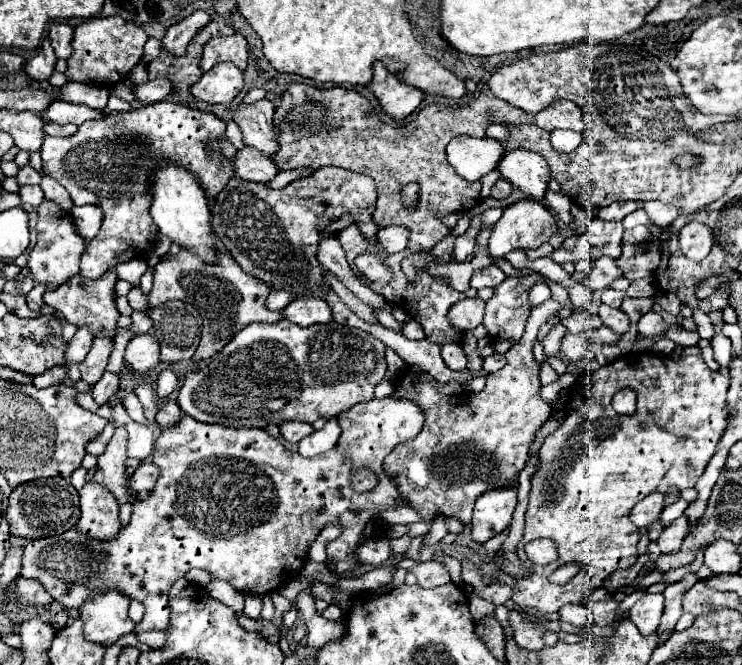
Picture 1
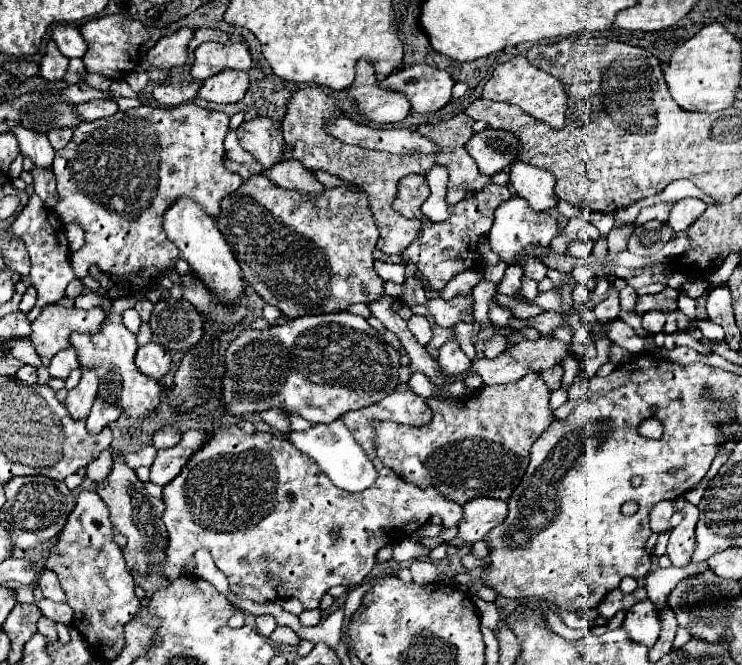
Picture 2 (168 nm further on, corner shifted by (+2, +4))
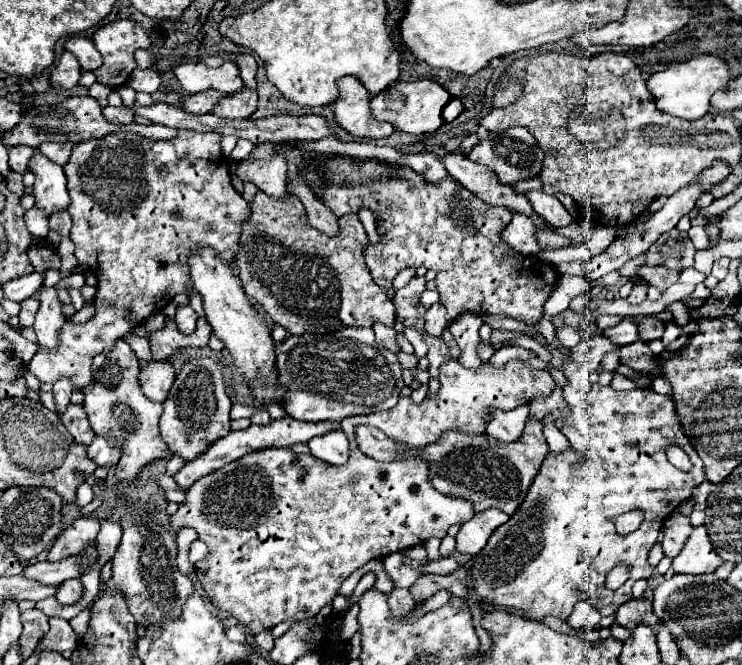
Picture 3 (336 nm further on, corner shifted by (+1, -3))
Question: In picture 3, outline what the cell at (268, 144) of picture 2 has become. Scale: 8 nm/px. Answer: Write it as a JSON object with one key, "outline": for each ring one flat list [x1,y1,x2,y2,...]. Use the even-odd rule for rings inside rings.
{"outline":[[275,155,267,163,241,163,237,177,247,183,255,183,259,191,273,199,285,199,287,193,287,163,281,155]]}

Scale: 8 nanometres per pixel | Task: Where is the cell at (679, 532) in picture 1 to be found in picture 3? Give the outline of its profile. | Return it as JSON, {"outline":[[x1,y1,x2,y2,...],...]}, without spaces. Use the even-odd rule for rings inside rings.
{"outline":[[695,527,693,535,689,537,689,543,685,545,685,551,673,559,675,573,689,573,689,575,701,575,701,573,713,573,717,567,721,567,725,561,715,553,705,527]]}

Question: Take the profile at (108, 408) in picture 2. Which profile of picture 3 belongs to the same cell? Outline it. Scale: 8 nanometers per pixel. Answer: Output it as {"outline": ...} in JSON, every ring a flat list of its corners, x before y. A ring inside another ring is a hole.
{"outline":[[97,437,87,449,89,449,89,457,91,457,99,467,109,467,109,469,113,469,113,467,117,465,119,457,121,457,121,451,109,447,107,439,101,439,101,437]]}

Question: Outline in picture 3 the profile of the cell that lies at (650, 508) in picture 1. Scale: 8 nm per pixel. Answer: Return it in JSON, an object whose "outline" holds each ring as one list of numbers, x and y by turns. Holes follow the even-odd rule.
{"outline":[[671,515,669,521,665,521,665,537,663,537,663,551,667,557,677,557,685,545,685,541,691,537,693,525,689,521,689,517,683,515]]}

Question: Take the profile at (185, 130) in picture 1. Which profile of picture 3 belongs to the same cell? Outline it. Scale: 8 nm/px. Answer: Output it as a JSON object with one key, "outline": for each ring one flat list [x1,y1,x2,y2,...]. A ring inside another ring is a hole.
{"outline":[[183,129,173,141,149,141,133,133,89,139,89,143,77,143,73,147,71,159,63,169,71,195,69,215,73,219,71,241,75,243,75,257,81,265,91,267,99,281,93,299,95,315,79,325,67,320,61,329,61,347,57,351,35,353,27,369,41,383,55,383,67,377,71,379,73,391,81,391,93,381,91,365,95,355,109,353,117,339,133,333,135,327,149,315,161,311,175,295,189,295,193,285,187,259,197,247,211,247,223,263,235,265,241,225,249,221,251,207,231,185,229,163,221,153,219,133]]}

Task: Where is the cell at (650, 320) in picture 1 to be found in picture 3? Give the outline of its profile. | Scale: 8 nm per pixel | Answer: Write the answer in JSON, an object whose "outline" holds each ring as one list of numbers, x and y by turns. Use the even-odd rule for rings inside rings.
{"outline":[[637,317,637,327,639,327,639,337,645,341,657,339,665,331,665,323,661,323,657,317]]}

